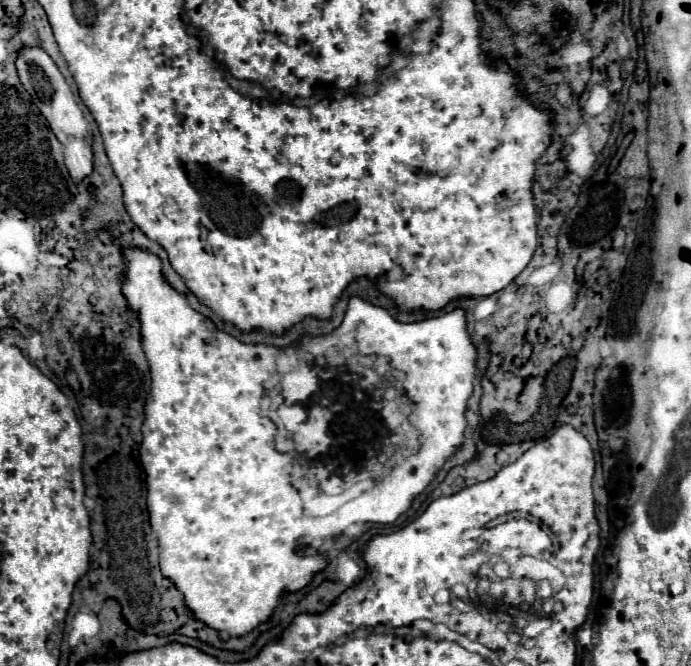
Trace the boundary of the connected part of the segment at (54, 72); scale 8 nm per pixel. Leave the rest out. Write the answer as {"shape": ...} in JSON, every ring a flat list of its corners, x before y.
{"shape":[[24,45,18,49,16,69,18,69,20,83,32,95,36,107,50,123,50,129,54,131,58,141,64,145,64,161,66,161,66,167,70,171,72,179,80,181,82,177,90,175,90,171,92,171,92,133,88,129,88,123,74,99,74,95,72,95,72,89,68,87,64,75,60,73,60,69,52,61,52,57,40,47]]}

